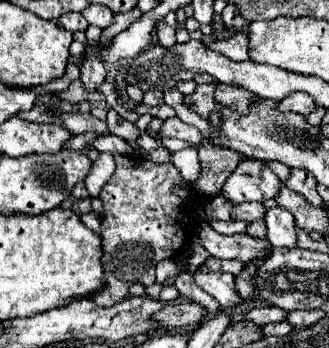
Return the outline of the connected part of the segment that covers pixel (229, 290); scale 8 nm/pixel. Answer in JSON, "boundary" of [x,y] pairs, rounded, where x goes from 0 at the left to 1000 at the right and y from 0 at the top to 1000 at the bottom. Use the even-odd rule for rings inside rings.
{"boundary":[[[599,770],[587,782],[587,793],[593,793],[593,816],[605,828],[617,828],[629,845],[641,845],[672,874],[672,891],[714,885],[739,868],[733,856],[720,856],[708,787],[696,787],[696,782],[611,782],[611,770]]]}

